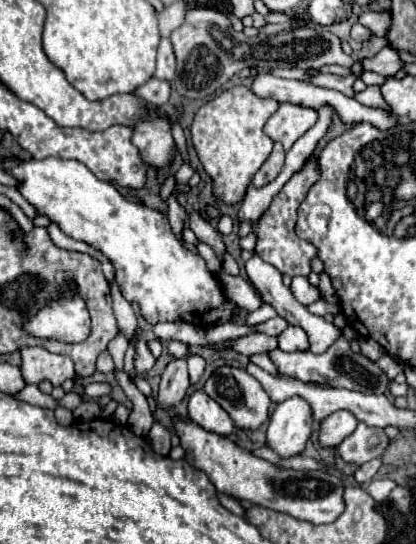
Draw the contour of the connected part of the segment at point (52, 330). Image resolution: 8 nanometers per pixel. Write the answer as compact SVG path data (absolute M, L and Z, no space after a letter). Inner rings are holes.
M59 297L41 309L33 319L25 323L25 329L35 337L59 339L67 343L77 343L89 335L89 311L79 297Z

